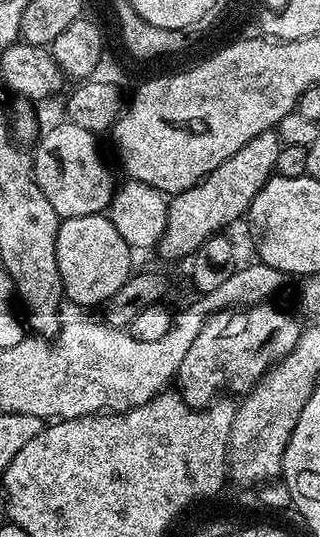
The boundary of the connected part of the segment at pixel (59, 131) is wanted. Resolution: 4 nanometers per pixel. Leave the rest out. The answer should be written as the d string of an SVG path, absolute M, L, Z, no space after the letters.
M61 124L52 126L47 133L45 130L33 146L34 182L40 187L44 199L52 203L52 211L56 211L59 218L102 213L110 207L116 180L102 162L102 153L98 150L99 138L84 131L84 127Z

